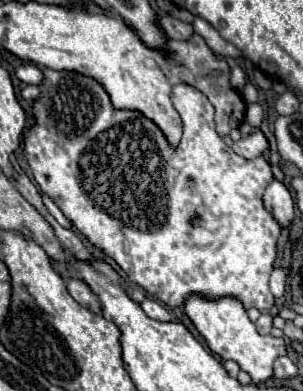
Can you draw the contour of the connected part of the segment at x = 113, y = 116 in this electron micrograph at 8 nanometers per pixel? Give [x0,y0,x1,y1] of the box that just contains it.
[24,69,280,311]

